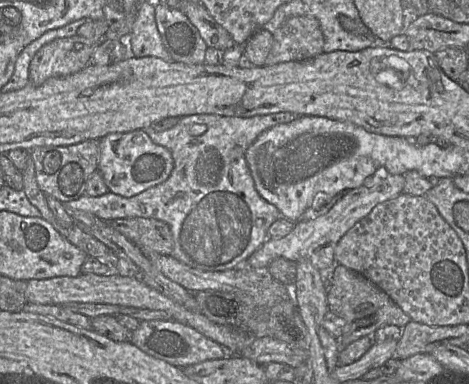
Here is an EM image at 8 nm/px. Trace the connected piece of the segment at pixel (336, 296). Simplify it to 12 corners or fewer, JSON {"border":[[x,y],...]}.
{"border":[[337,264],[329,310],[339,351],[410,317],[365,276]]}

